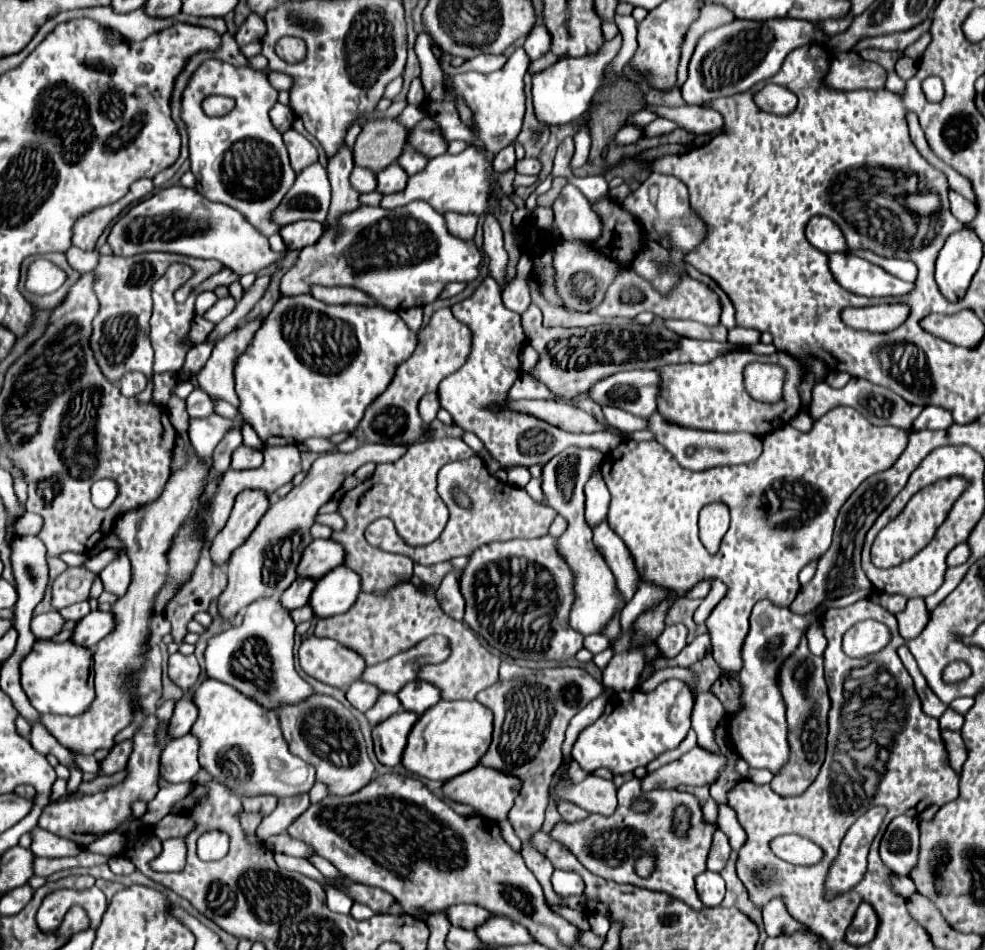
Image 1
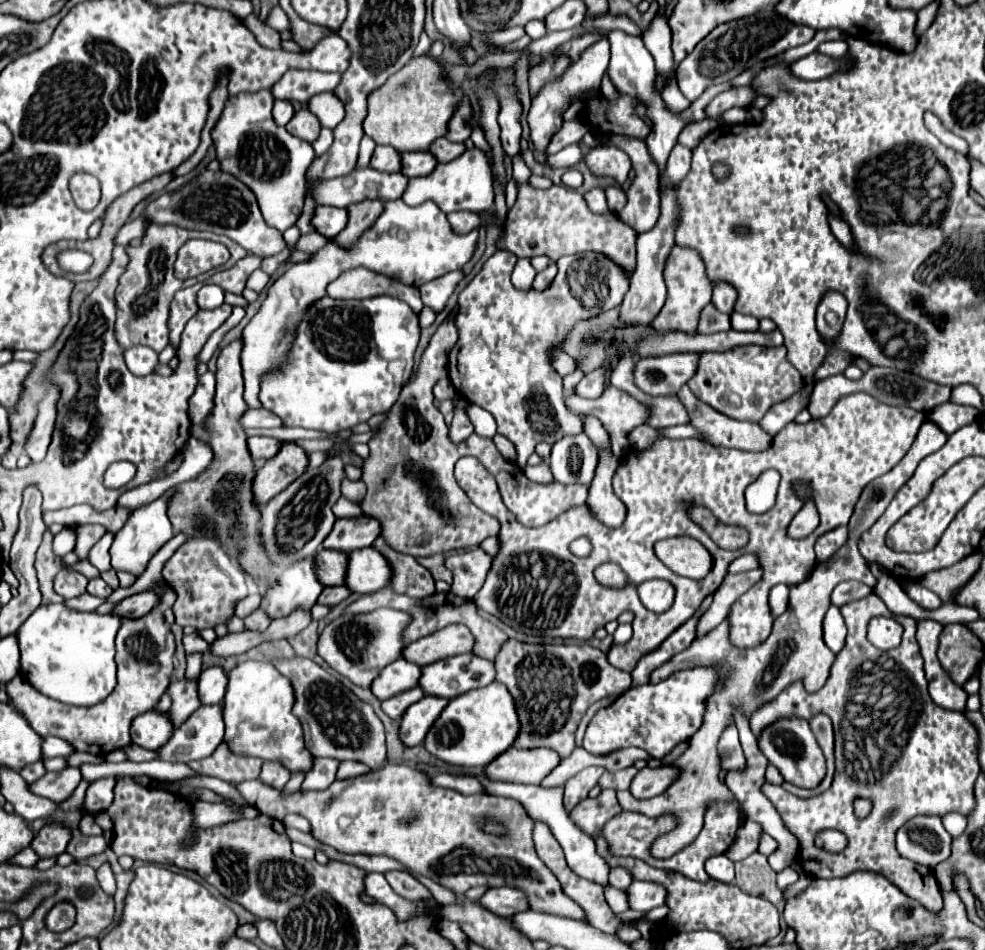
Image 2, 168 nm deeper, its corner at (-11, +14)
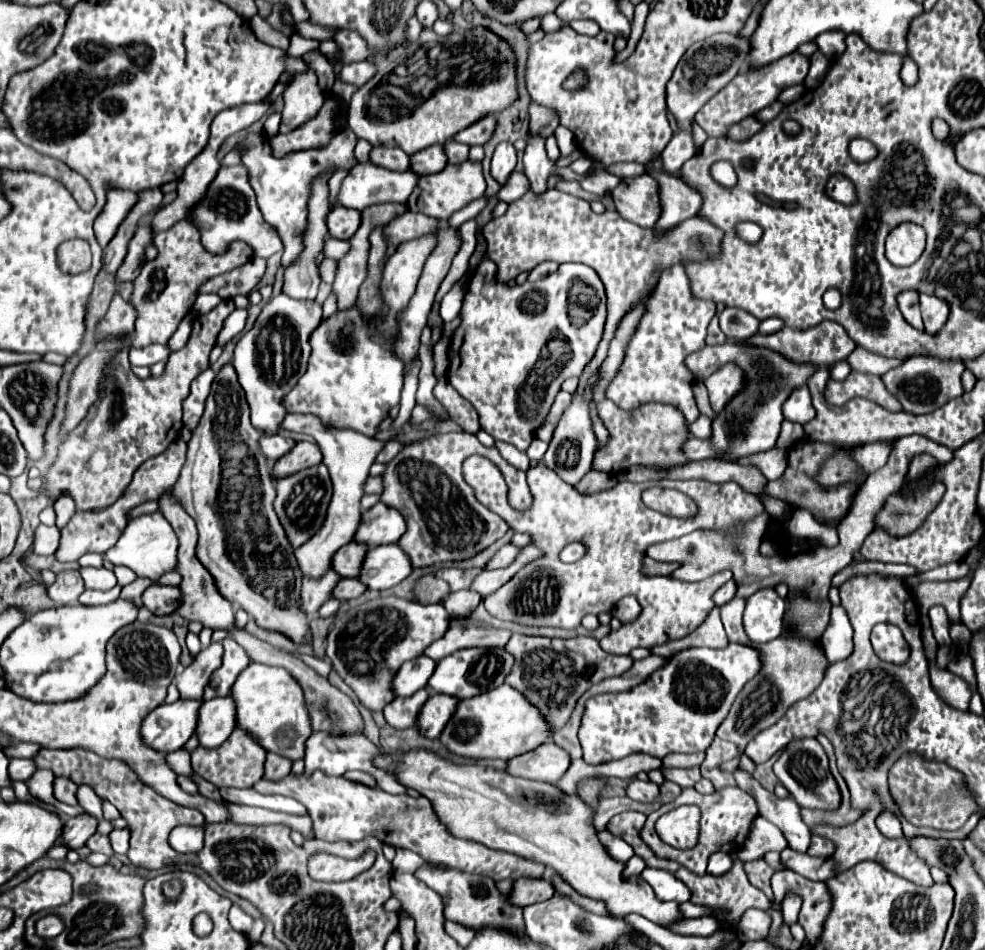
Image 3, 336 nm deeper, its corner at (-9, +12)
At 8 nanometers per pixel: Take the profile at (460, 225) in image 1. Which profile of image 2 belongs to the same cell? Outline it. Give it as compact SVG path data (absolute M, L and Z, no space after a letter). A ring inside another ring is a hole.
M452 212L448 214L448 222L452 230L456 230L456 234L468 234L470 230L478 228L480 218L478 214L472 214L472 212Z

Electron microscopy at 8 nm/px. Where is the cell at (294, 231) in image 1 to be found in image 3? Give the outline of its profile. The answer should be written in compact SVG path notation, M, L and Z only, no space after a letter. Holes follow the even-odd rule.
M336 206L328 214L328 234L338 240L348 240L360 226L360 212Z

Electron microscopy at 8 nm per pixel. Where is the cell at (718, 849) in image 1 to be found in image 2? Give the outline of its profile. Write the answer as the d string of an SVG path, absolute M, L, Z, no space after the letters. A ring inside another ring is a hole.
M744 822L744 826L740 826L740 834L736 836L736 842L732 844L732 850L726 852L726 856L734 862L748 858L750 854L754 854L758 850L760 844L760 836L762 836L762 826L758 822Z

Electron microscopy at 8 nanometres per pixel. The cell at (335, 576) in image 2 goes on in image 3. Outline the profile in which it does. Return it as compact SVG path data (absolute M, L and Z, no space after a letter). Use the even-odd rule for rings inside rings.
M350 542L346 546L342 546L332 560L332 570L338 572L340 578L356 578L360 572L360 564L364 560L368 546L366 544L358 544L358 542Z

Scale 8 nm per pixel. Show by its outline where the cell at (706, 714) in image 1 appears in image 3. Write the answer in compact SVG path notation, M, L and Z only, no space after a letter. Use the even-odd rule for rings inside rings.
M742 768L734 770L734 780L738 788L744 792L752 794L752 798L758 804L760 814L770 820L774 826L780 828L780 832L786 836L788 846L806 852L810 846L810 828L802 822L800 818L800 806L788 796L788 798L778 798L774 792L766 790L752 774L748 774Z

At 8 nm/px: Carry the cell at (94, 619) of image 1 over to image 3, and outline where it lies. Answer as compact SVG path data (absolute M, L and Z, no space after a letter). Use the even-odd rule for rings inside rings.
M154 582L142 594L142 606L156 616L172 614L178 602L180 602L180 592L176 586L160 586L158 582Z

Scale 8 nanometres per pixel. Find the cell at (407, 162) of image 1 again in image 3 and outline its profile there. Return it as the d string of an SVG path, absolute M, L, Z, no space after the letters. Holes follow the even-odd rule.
M448 140L444 144L444 152L448 156L448 164L460 164L460 162L468 160L468 150L470 150L468 144L458 144L454 140Z

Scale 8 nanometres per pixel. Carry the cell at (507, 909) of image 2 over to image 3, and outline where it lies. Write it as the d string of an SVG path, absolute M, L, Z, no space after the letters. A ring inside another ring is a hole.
M518 878L512 884L512 890L508 894L508 902L526 908L530 904L542 902L554 894L554 888L548 880L530 880L530 878Z

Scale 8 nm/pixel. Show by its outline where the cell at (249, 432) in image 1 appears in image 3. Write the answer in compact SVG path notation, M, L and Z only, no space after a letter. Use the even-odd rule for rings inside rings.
M298 442L292 452L288 452L286 456L282 456L278 462L274 462L274 468L272 468L272 476L274 480L280 480L280 478L286 478L286 474L294 474L294 472L300 472L304 468L310 468L310 466L316 466L322 462L322 454L320 454L320 448L312 442Z

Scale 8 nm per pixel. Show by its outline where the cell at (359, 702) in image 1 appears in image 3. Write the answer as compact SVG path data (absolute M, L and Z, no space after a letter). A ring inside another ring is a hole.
M418 656L414 660L408 660L400 666L392 680L392 690L396 696L412 696L414 692L426 688L428 678L434 672L436 662L428 656Z

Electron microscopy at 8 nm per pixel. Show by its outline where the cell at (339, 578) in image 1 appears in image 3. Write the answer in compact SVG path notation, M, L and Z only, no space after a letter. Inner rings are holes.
M386 544L374 546L370 552L366 552L358 578L370 590L384 590L400 584L410 572L410 558L398 548L398 544Z

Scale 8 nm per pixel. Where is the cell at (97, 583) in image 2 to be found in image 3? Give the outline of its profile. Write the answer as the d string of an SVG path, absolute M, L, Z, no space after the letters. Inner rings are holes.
M80 568L86 588L92 590L110 590L116 586L116 576L112 570L106 568Z

